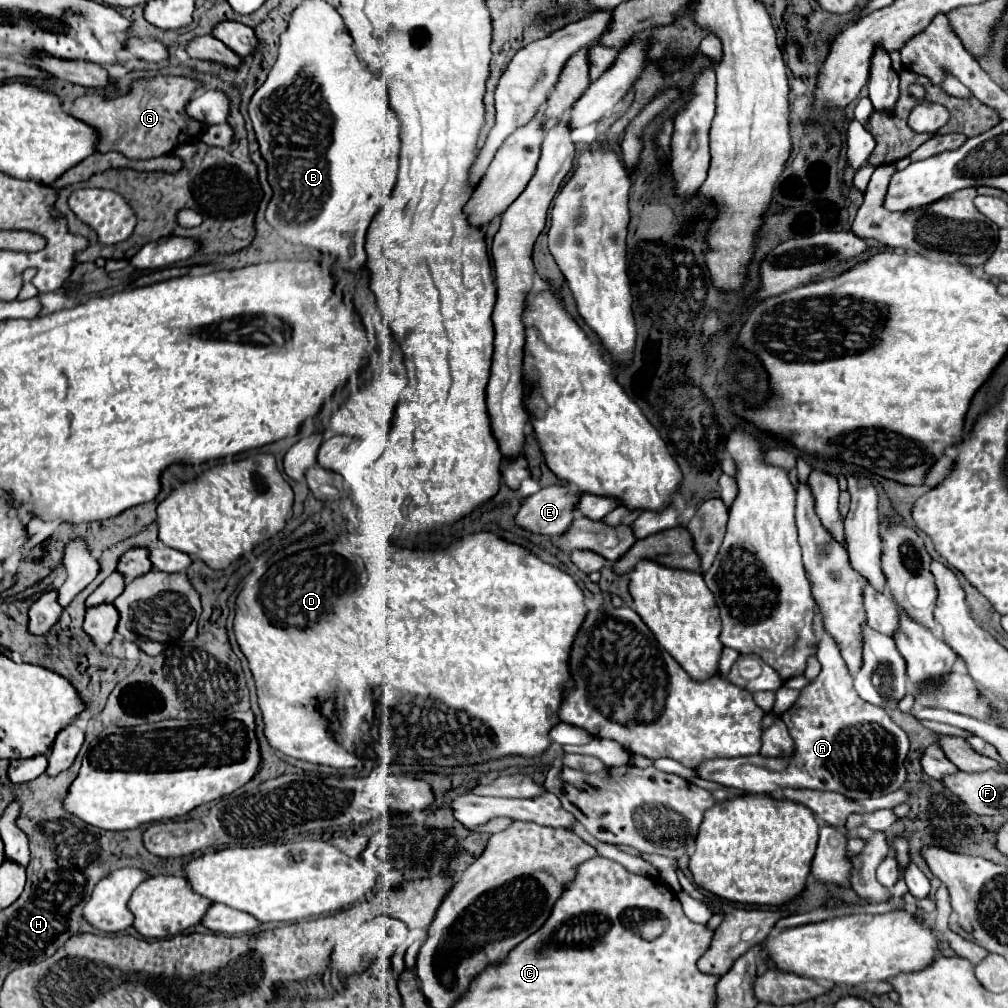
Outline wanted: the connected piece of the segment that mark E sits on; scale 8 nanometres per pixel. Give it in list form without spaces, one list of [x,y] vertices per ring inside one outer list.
[[[548,486],[540,492],[528,496],[518,514],[516,524],[544,536],[562,536],[564,530],[570,528],[576,512],[576,504],[580,502],[580,492],[570,494],[568,486]]]

